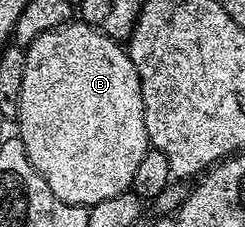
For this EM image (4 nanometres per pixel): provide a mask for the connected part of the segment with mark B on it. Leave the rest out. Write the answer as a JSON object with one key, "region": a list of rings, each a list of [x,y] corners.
{"region":[[[70,22],[63,27],[53,28],[40,34],[40,38],[33,40],[25,49],[25,53],[24,86],[21,87],[20,106],[16,117],[17,135],[24,142],[24,150],[32,162],[32,166],[36,166],[40,178],[44,178],[44,182],[48,182],[48,190],[52,190],[52,194],[56,194],[56,198],[60,198],[60,202],[83,206],[104,202],[104,198],[116,198],[116,194],[131,191],[132,177],[136,175],[144,154],[149,152],[151,147],[148,130],[144,126],[144,98],[140,90],[140,74],[132,62],[129,51],[119,41],[114,40],[111,36],[105,36],[99,28],[93,28],[92,25],[81,22]]]}

